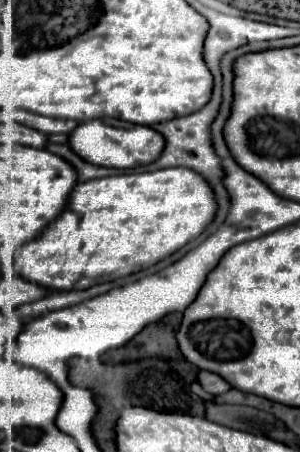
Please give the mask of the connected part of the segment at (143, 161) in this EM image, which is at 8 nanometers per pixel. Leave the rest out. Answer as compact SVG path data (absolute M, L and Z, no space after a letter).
M95 119L83 125L77 125L77 129L69 135L71 149L83 157L85 161L101 167L137 167L137 165L149 165L163 153L163 135L151 127L145 125L133 125L123 123L117 119Z

